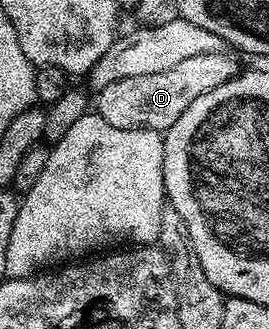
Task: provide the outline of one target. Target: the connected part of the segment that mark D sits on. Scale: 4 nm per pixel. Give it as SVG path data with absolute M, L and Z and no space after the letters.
M228 54L192 56L168 68L168 72L152 72L152 76L128 76L128 80L116 80L116 84L108 84L108 88L97 91L96 112L116 128L168 131L176 120L180 120L180 115L186 111L188 104L192 104L192 100L196 100L196 96L204 96L204 92L212 92L212 88L220 88L220 84L236 77L240 67Z

